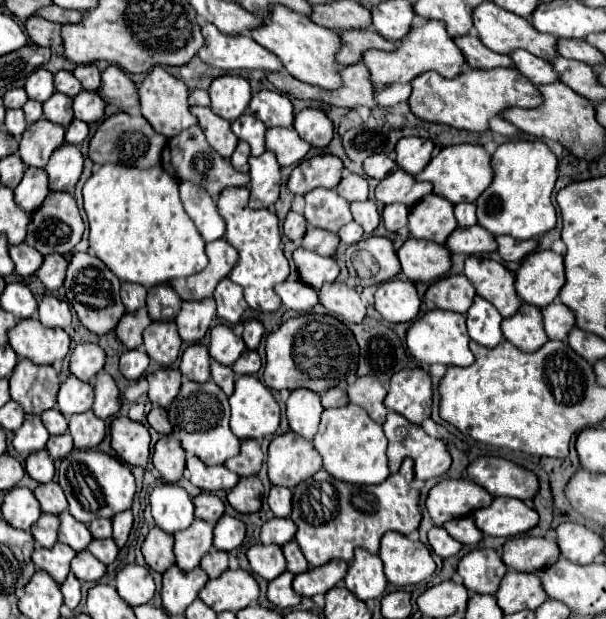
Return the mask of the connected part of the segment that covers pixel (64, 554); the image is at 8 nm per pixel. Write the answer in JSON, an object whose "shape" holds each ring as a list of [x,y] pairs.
{"shape":[[[57,543],[51,549],[45,549],[41,545],[35,545],[33,551],[33,563],[37,569],[47,571],[57,583],[63,583],[69,575],[69,563],[75,557],[75,551],[69,549],[65,543]]]}

